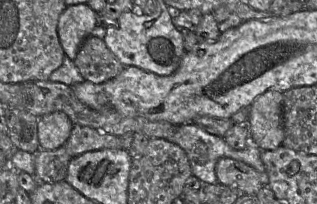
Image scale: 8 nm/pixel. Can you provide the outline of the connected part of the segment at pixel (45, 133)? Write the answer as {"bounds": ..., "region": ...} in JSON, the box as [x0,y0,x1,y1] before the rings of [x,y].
{"bounds":[38,111,73,150],"region":[[[61,111],[52,112],[38,118],[38,140],[40,150],[56,150],[67,142],[73,124]]]}

